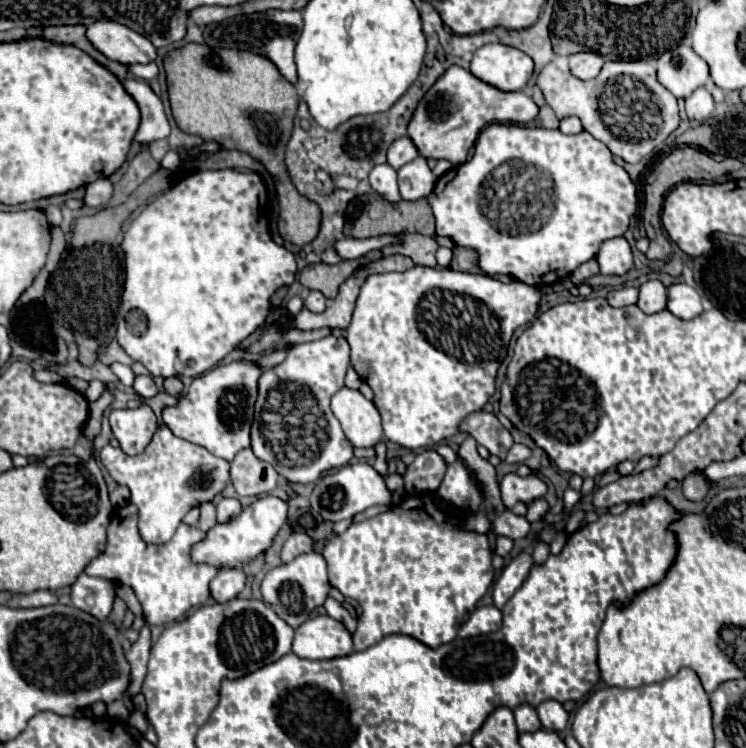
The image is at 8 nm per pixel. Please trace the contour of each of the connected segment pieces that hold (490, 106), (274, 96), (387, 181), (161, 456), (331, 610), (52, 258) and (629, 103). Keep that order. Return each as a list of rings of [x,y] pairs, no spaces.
[[[451,66],[423,96],[419,108],[415,110],[409,124],[409,138],[415,142],[417,150],[425,158],[445,158],[459,166],[467,160],[471,146],[475,144],[479,132],[489,124],[529,124],[535,120],[539,108],[527,96],[527,92],[499,92],[489,84],[483,84],[469,70],[461,66]]]
[[[189,44],[179,50],[173,50],[165,58],[165,70],[167,70],[171,110],[177,126],[187,134],[197,134],[207,142],[215,140],[223,144],[223,148],[235,148],[235,150],[247,152],[255,160],[261,160],[261,164],[273,176],[275,188],[279,194],[279,206],[281,206],[279,234],[297,246],[311,242],[319,234],[321,208],[297,192],[285,166],[285,144],[291,138],[293,120],[299,106],[295,86],[289,80],[285,80],[277,70],[277,66],[265,56],[259,56],[253,52],[241,52],[241,50],[209,48],[207,44]]]
[[[379,164],[371,170],[371,176],[369,176],[369,182],[371,182],[371,188],[375,192],[379,192],[385,200],[389,202],[399,202],[401,200],[401,194],[399,194],[399,186],[397,186],[397,172],[389,166],[389,164]]]
[[[159,428],[139,456],[127,456],[121,448],[105,446],[99,458],[117,484],[131,490],[131,502],[139,510],[139,534],[147,544],[171,540],[191,506],[199,506],[205,500],[211,502],[231,482],[227,460],[177,438],[169,428]]]
[[[327,597],[324,602],[324,608],[331,618],[335,618],[335,620],[339,620],[341,624],[345,624],[351,632],[355,630],[355,626],[357,626],[357,622],[355,622],[355,618],[351,618],[351,614],[337,602],[334,598]]]
[[[53,228],[53,230],[51,230],[51,236],[53,236],[53,242],[51,242],[51,252],[49,252],[49,256],[47,256],[47,266],[57,264],[61,252],[63,252],[65,246],[67,246],[67,238],[65,238],[65,234],[61,232],[61,228]]]
[[[551,62],[539,74],[537,86],[559,120],[577,116],[591,136],[601,140],[615,156],[629,164],[645,158],[679,126],[677,98],[659,84],[655,62],[605,62],[601,74],[587,82],[571,76],[571,72],[559,70],[555,62]]]

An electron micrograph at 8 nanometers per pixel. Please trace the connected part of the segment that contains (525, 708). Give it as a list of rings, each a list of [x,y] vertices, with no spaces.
[[[521,704],[513,710],[515,714],[515,722],[517,722],[517,728],[519,732],[537,732],[541,728],[539,724],[539,718],[537,718],[537,712],[533,706],[529,704]]]

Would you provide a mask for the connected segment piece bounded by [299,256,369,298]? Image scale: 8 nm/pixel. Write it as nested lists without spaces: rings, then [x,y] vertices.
[[[361,256],[357,260],[343,260],[335,266],[329,266],[329,264],[305,266],[299,274],[299,282],[309,290],[319,290],[327,298],[335,298],[339,292],[339,286],[363,264],[369,264],[367,256]]]

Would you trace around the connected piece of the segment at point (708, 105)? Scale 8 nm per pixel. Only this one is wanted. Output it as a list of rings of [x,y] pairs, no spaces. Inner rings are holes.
[[[699,88],[693,92],[693,96],[689,96],[685,100],[685,108],[687,108],[687,116],[691,120],[705,122],[711,118],[711,114],[715,110],[715,102],[713,102],[713,96],[705,88]]]

